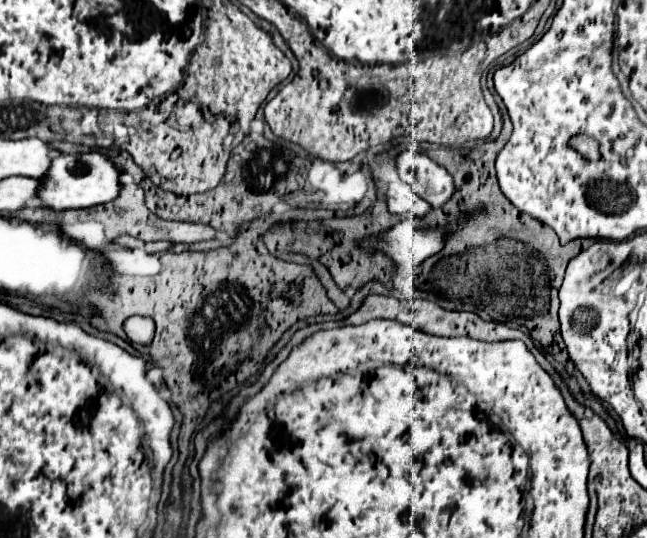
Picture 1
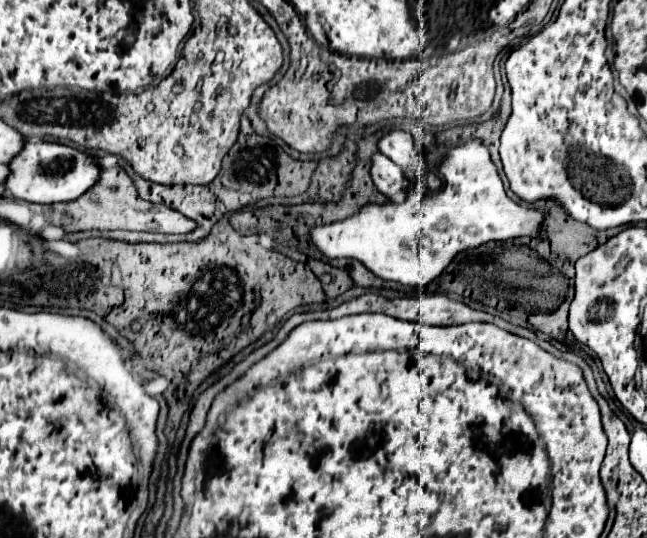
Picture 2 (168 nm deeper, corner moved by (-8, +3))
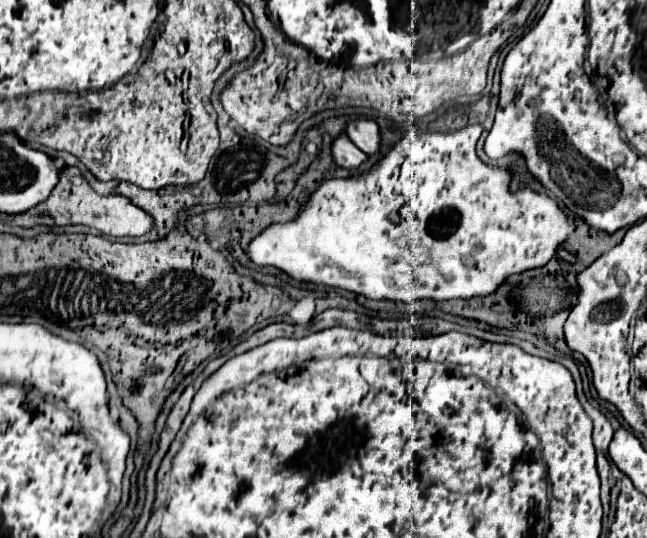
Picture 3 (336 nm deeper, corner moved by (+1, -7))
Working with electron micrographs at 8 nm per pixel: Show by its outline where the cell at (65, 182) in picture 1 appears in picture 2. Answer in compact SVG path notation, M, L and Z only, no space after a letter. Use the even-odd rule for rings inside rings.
M26 142L26 148L14 156L8 164L10 180L4 184L4 196L12 196L14 200L38 202L38 204L54 204L54 202L68 202L82 196L96 180L98 180L98 166L80 150L70 148L58 142Z

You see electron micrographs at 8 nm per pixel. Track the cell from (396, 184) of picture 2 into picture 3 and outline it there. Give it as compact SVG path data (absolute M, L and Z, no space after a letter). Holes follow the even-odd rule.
M339 136L333 142L333 158L339 166L347 170L359 170L367 162L367 154L363 154L347 136Z

